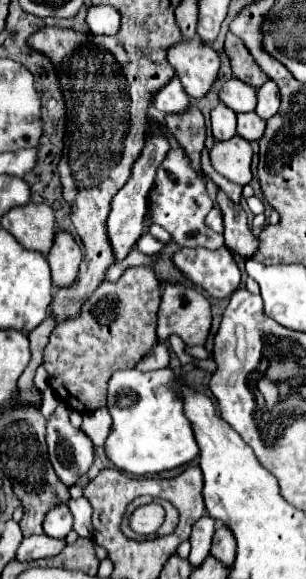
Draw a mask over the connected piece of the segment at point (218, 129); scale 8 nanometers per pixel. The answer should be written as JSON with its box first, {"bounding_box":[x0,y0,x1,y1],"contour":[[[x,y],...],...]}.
{"bounding_box":[212,103,236,141],"contour":[[[224,103],[212,111],[212,133],[218,141],[232,139],[232,135],[236,135],[236,113]]]}

